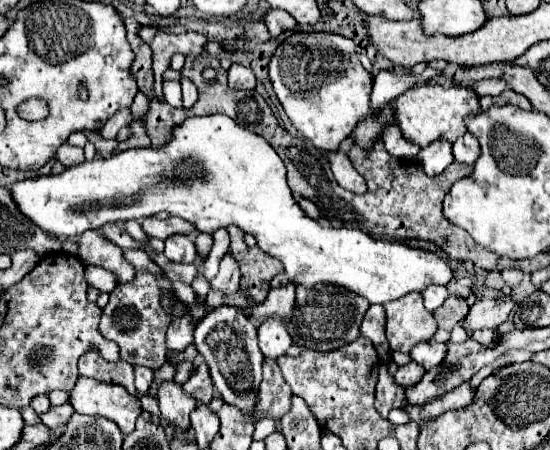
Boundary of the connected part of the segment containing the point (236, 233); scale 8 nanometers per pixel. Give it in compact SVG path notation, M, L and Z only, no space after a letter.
M229 226L227 230L231 234L231 252L239 260L239 266L243 272L241 286L247 288L247 292L251 294L251 298L255 302L259 302L267 296L271 278L275 274L283 272L283 264L279 260L275 260L273 256L269 256L267 252L263 252L259 246L249 248L243 240L245 232L241 228Z

